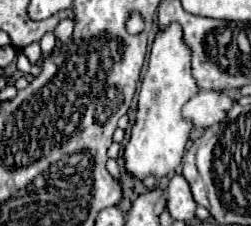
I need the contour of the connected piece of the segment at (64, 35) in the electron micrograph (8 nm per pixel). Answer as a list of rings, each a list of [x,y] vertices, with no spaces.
[[[69,18],[61,20],[61,22],[57,24],[57,28],[55,28],[55,36],[65,42],[65,40],[71,38],[71,34],[73,34],[73,20],[69,20]]]

